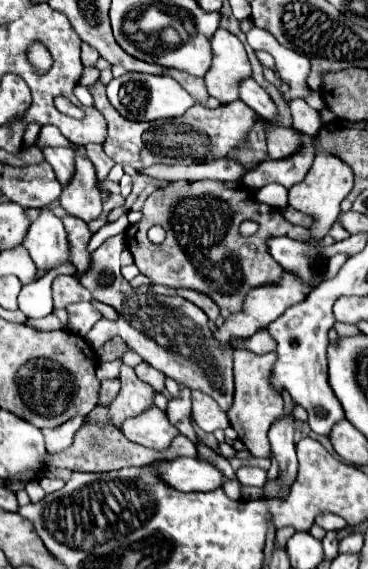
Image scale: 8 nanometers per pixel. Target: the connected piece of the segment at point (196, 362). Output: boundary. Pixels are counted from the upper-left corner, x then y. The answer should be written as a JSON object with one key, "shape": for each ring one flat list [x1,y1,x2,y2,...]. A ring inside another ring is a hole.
{"shape":[[116,234,102,242,98,250,92,252,90,270,80,276,84,288,90,290,92,298,104,304,110,304,118,310,120,318,116,322,98,320,98,324,84,336,90,348,98,350,114,336,120,336,134,352,138,352,150,366,164,372,168,378,174,378,178,384,188,384,188,388,202,390,212,396,222,410,228,410,234,394,232,378,232,354,234,348,220,348,214,340,212,330,208,328,206,314,192,302,180,296,160,296,154,294,148,286,132,288,130,282,120,274,120,252,126,248,124,234]]}

